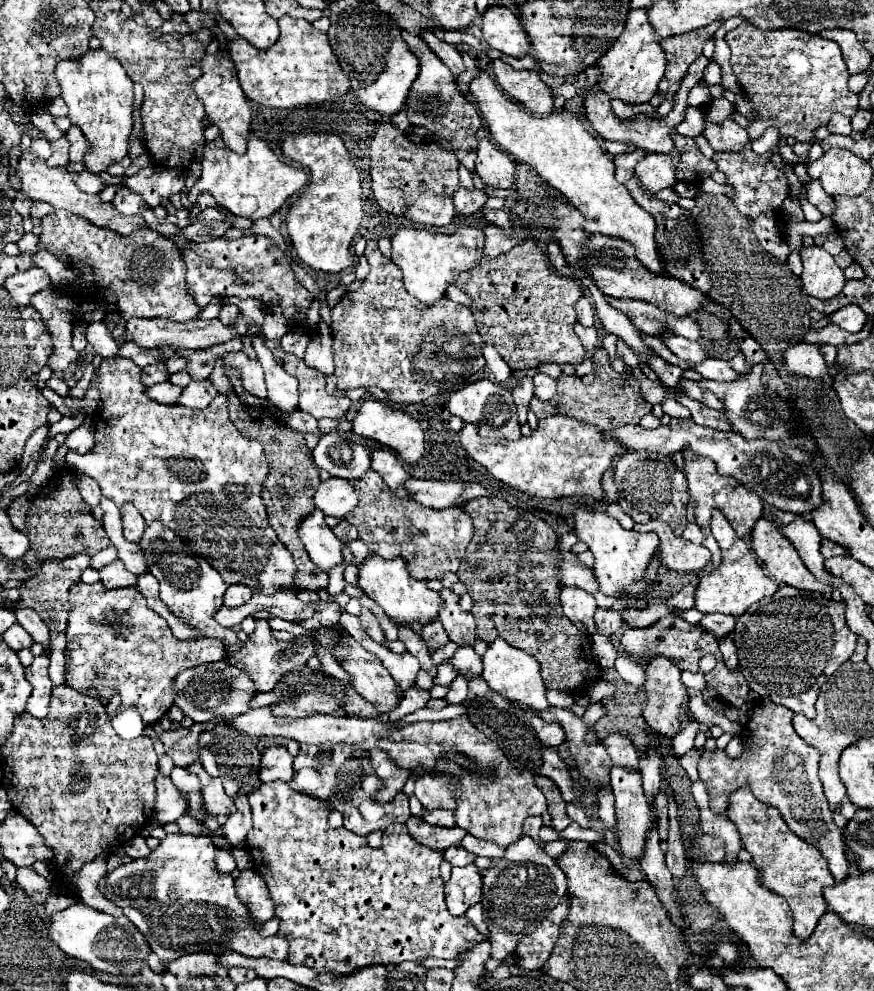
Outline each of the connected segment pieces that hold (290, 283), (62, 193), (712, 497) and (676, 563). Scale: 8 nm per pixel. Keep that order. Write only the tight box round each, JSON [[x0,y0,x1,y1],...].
[[180,236,312,326],[18,152,148,236],[682,450,762,538],[634,522,712,572]]

